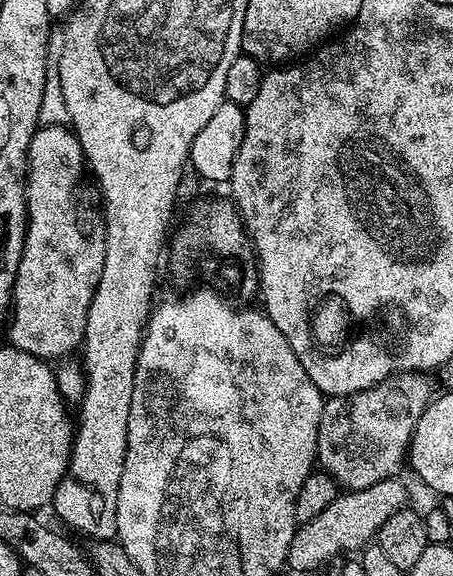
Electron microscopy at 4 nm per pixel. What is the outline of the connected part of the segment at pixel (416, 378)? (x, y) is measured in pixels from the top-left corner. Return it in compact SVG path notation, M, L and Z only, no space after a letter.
M402 372L354 395L326 398L317 438L316 462L320 470L350 492L394 478L401 463L403 467L406 462L415 425L419 425L419 417L423 417L425 407L435 395L425 379L428 378L416 372Z

